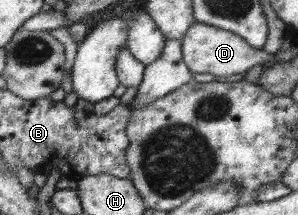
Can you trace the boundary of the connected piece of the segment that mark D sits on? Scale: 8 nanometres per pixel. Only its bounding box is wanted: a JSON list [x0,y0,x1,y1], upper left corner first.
[181,21,272,77]

